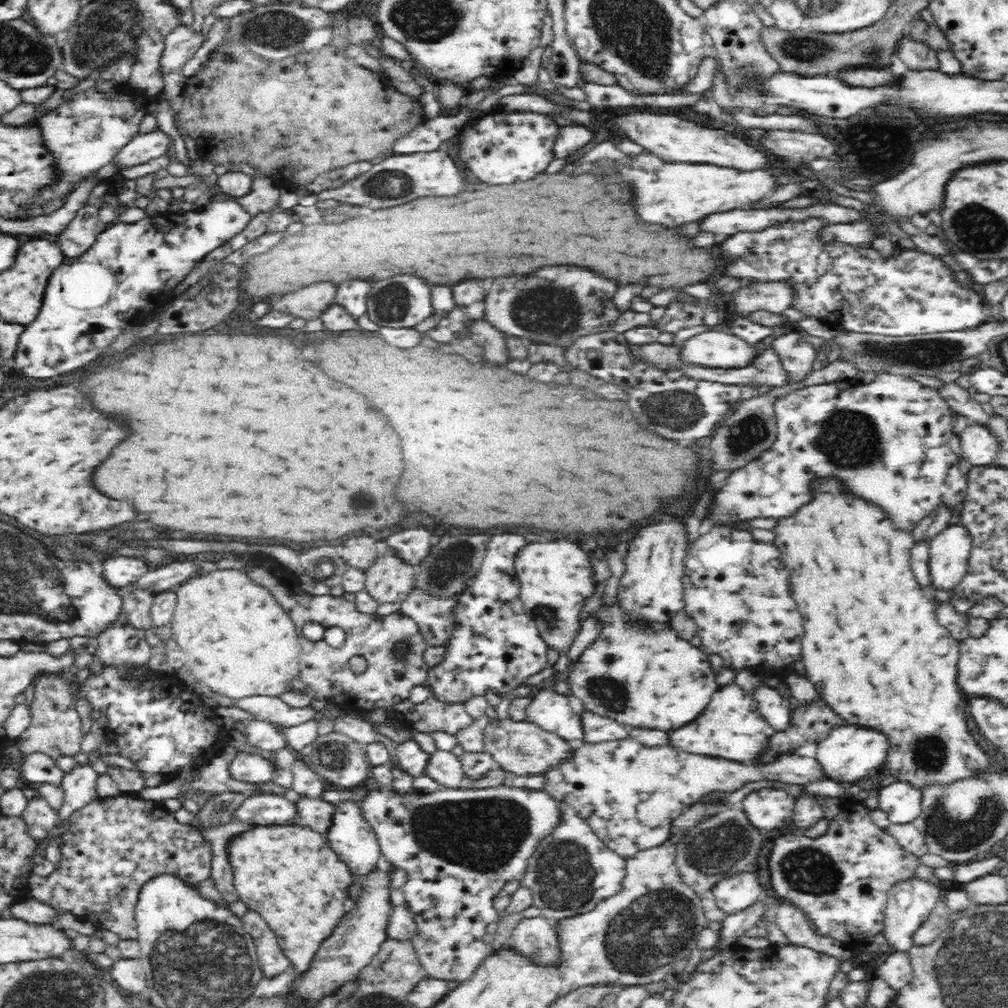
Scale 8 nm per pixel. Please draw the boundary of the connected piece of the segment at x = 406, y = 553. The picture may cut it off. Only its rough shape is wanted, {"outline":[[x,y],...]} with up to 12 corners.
{"outline":[[406,528],[388,536],[396,555],[416,566],[432,554],[432,530]]}

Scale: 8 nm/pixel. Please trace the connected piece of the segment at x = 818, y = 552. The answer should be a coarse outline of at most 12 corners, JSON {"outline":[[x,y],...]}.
{"outline":[[813,477],[774,526],[806,677],[920,790],[990,766],[913,529]]}

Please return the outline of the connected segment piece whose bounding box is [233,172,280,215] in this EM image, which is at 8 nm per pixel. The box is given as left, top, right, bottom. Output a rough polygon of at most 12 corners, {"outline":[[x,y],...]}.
{"outline":[[259,172],[250,192],[233,199],[251,215],[271,209],[280,198],[272,176]]}

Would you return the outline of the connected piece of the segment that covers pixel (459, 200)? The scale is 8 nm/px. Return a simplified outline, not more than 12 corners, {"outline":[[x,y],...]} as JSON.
{"outline":[[590,174],[468,186],[306,224],[241,266],[324,280],[460,282],[584,262],[660,288],[712,254]]}

